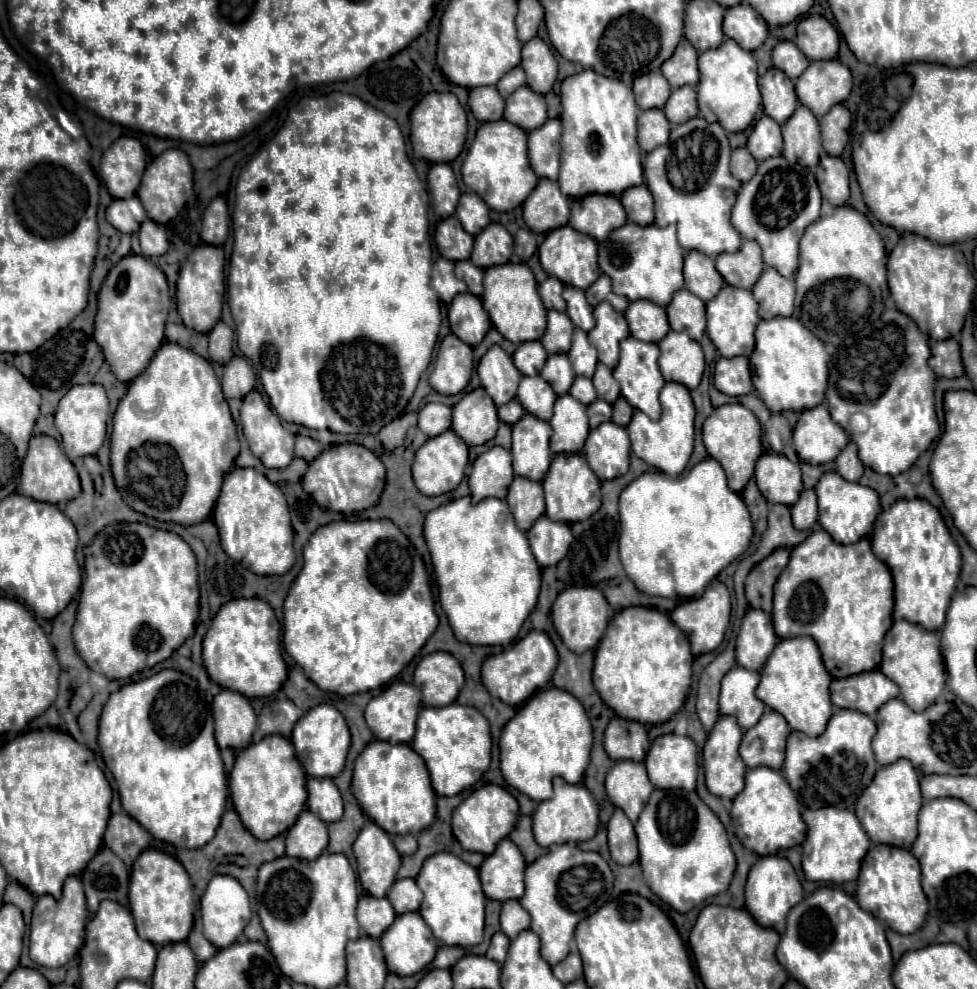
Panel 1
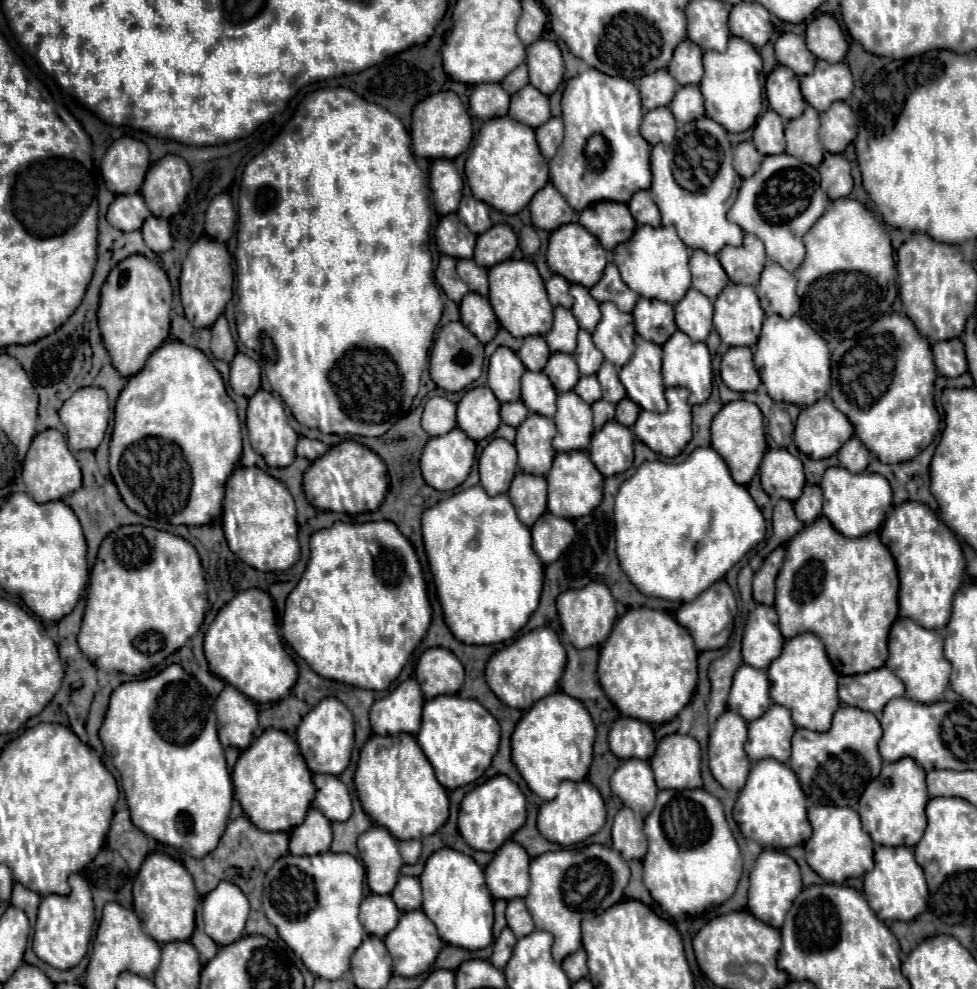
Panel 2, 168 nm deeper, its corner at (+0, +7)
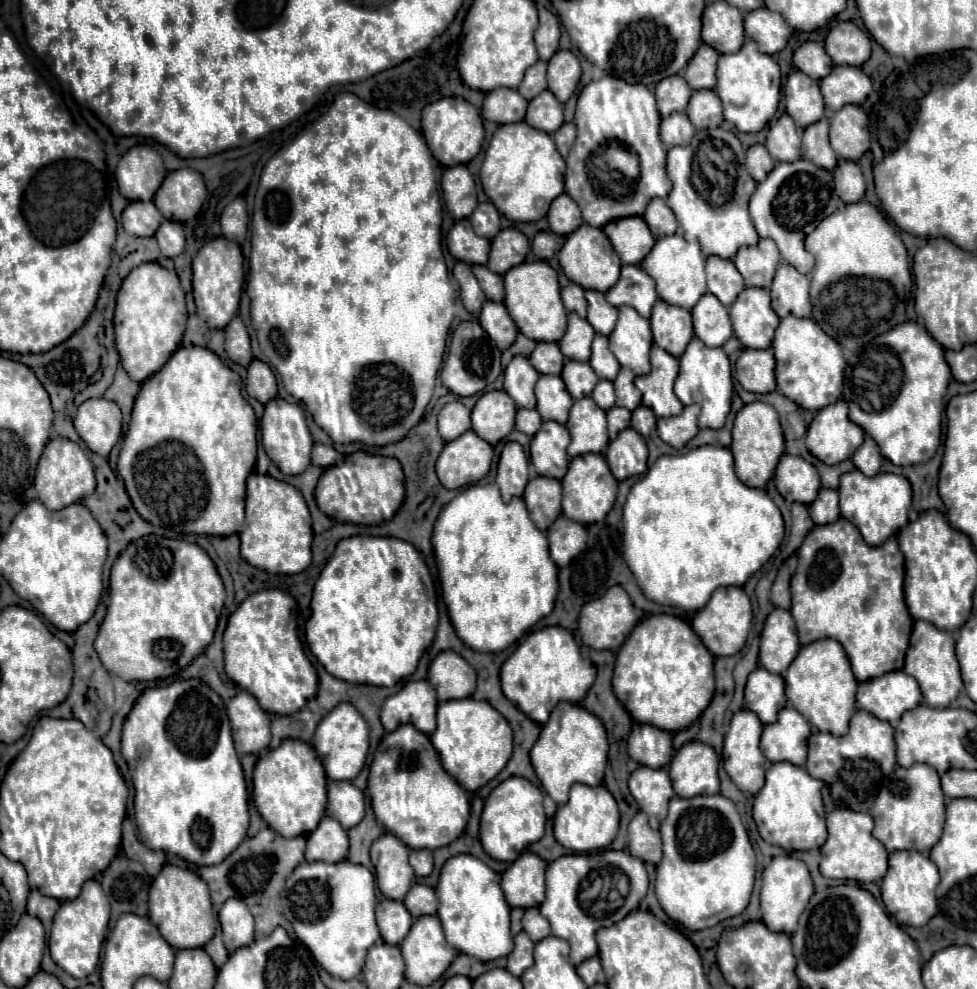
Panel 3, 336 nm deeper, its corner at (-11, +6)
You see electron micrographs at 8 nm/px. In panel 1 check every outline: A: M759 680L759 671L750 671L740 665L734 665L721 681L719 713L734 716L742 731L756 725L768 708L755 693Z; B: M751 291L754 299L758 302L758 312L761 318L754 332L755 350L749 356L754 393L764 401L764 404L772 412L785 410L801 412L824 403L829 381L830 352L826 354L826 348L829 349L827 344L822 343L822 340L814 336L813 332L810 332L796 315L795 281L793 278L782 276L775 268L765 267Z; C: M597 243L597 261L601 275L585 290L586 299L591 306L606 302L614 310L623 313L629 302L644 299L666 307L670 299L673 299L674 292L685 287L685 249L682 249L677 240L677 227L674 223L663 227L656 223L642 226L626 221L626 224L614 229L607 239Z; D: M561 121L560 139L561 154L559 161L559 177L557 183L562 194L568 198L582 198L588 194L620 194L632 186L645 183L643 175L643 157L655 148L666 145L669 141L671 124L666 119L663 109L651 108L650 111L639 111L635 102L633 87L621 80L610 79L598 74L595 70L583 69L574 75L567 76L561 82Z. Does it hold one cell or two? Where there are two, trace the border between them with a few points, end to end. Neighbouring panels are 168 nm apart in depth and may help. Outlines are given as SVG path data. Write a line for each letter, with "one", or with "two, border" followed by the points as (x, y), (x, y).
A: one
B: two, border (795, 314), (778, 316), (761, 319)
C: two, border (601, 274), (604, 273), (611, 280), (614, 292), (623, 295), (629, 301)
D: two, border (640, 112), (636, 116), (636, 140), (644, 155)

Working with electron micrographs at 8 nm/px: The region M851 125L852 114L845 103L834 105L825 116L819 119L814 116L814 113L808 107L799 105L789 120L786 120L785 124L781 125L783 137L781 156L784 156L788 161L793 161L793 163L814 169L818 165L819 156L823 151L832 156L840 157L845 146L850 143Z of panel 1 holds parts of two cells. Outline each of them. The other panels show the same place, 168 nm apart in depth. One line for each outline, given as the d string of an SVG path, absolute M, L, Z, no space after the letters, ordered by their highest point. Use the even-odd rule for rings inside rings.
M845 103L836 104L819 118L819 131L823 151L832 156L842 154L851 139L852 114Z
M799 105L785 124L781 125L783 149L781 156L801 166L814 169L823 152L819 119L808 107Z

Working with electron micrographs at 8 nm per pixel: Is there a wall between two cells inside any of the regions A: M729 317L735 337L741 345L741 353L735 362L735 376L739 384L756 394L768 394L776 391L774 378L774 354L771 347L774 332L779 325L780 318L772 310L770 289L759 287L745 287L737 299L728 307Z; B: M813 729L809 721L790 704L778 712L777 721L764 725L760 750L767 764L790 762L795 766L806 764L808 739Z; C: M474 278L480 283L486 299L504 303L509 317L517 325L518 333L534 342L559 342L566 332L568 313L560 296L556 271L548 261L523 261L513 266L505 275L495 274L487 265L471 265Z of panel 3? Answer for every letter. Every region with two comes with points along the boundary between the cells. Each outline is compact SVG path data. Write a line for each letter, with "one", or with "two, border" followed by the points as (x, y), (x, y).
A: two, border (769, 347), (755, 348), (741, 348)
B: one
C: two, border (502, 275), (503, 289), (503, 302)

